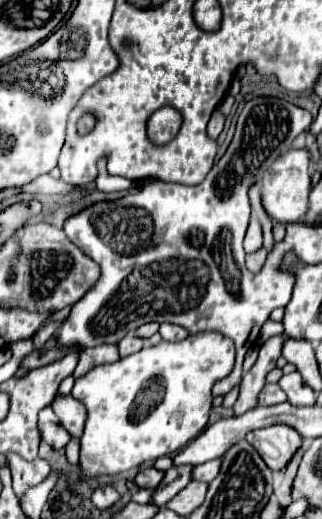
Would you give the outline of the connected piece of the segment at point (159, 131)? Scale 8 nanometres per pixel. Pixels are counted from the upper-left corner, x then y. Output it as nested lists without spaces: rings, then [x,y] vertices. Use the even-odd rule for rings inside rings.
[[[164,106],[155,111],[147,122],[147,136],[153,144],[167,144],[171,142],[179,128],[181,128],[182,116],[171,106]]]

